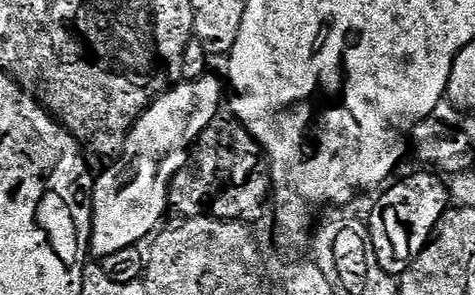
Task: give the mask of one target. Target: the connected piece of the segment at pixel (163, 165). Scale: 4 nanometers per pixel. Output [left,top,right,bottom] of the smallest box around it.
[88,74,222,257]

